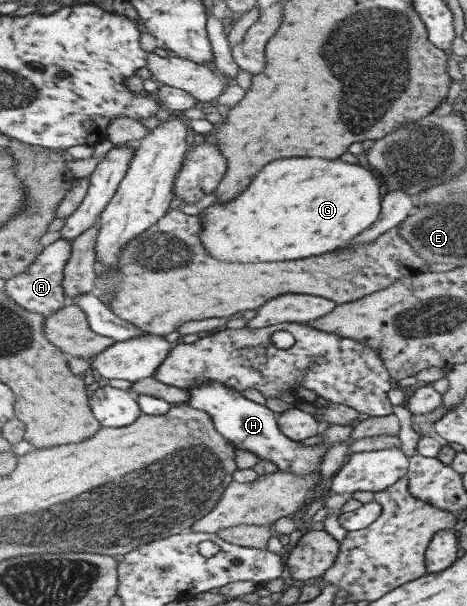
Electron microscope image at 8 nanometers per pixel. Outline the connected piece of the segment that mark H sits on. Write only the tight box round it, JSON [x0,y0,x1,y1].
[187,381,327,473]

